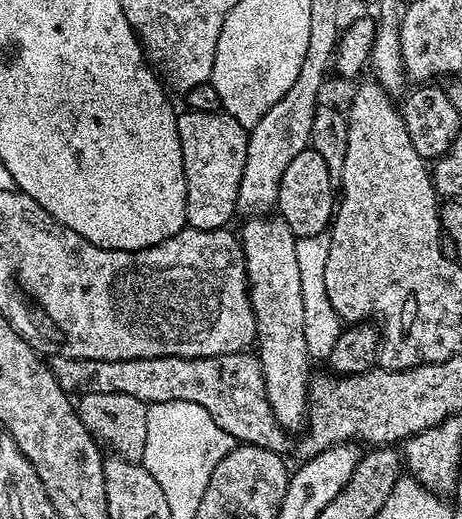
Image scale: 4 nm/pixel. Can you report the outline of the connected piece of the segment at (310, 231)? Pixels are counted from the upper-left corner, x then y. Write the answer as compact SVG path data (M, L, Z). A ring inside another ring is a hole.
M306 149L283 169L275 211L280 219L287 221L291 233L298 239L323 235L330 230L335 214L335 175L319 153Z

